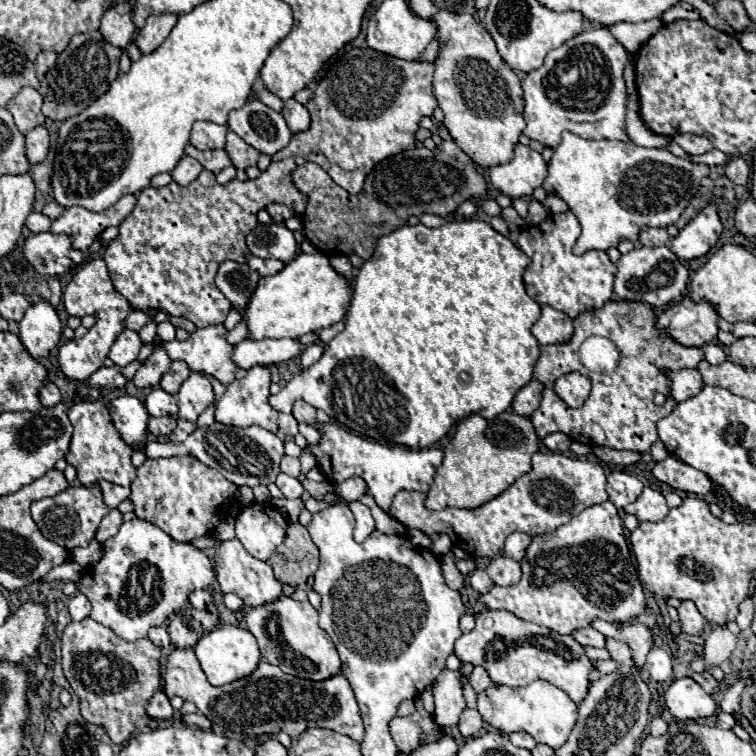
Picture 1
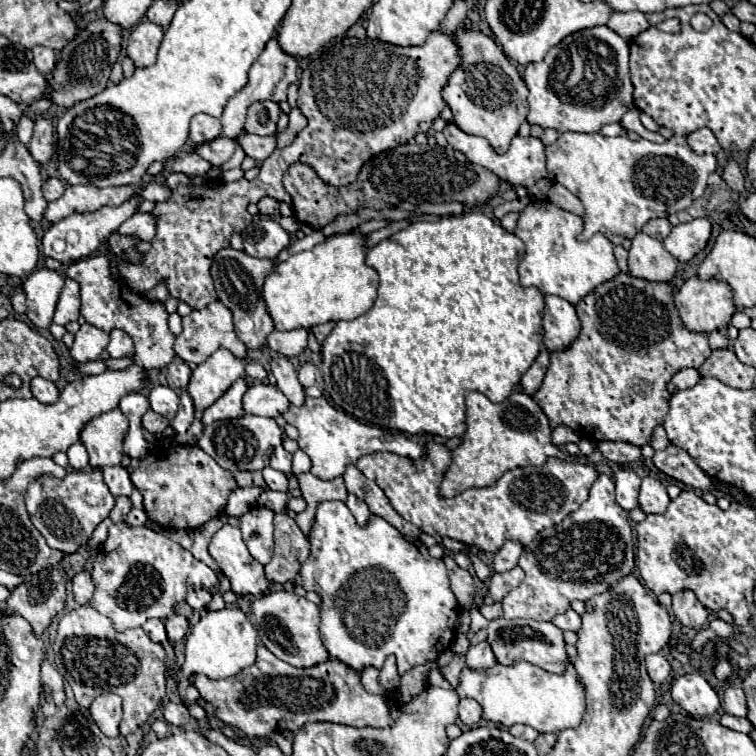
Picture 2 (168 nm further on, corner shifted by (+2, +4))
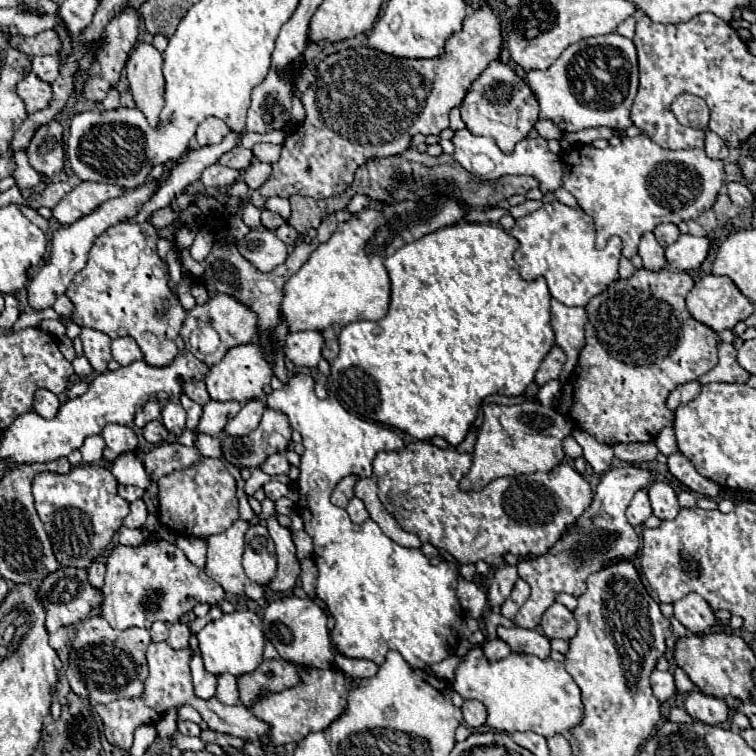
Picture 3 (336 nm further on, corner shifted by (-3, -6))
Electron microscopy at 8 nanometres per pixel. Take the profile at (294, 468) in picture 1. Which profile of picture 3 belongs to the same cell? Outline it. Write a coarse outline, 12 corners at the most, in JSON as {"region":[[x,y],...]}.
{"region":[[282,454],[272,456],[260,466],[270,476],[288,474],[290,464]]}

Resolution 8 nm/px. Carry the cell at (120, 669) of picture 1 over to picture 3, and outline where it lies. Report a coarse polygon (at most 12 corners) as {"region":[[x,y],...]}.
{"region":[[76,626],[66,678],[90,704],[144,696],[144,628]]}

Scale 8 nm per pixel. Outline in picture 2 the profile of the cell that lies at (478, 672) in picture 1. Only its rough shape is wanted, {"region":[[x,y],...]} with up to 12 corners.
{"region":[[479,642],[467,652],[473,670],[491,668],[497,662],[489,642]]}

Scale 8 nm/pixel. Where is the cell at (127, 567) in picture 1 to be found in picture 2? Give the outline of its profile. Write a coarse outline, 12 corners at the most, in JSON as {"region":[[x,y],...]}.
{"region":[[125,522],[93,562],[89,604],[117,632],[165,620],[217,574]]}

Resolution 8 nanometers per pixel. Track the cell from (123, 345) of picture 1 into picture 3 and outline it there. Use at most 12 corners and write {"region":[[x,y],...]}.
{"region":[[114,338],[112,356],[120,366],[142,360],[134,338]]}

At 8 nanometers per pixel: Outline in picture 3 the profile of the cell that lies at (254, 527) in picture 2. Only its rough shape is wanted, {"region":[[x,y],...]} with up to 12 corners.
{"region":[[266,526],[246,532],[244,570],[268,584],[276,574],[274,542]]}

